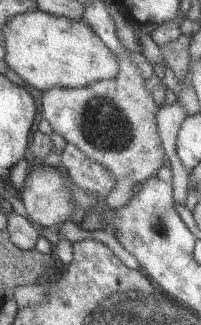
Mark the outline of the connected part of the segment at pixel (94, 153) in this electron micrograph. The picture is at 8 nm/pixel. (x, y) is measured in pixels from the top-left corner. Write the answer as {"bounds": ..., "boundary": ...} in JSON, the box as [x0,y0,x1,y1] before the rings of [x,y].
{"bounds":[41,53,166,208],"boundary":[[[113,53],[120,67],[117,78],[93,82],[85,88],[51,88],[43,90],[41,96],[42,118],[49,121],[53,130],[115,174],[115,187],[105,196],[105,208],[127,204],[134,185],[165,166],[166,156],[155,123],[161,106],[155,103],[150,83],[133,60]]]}

